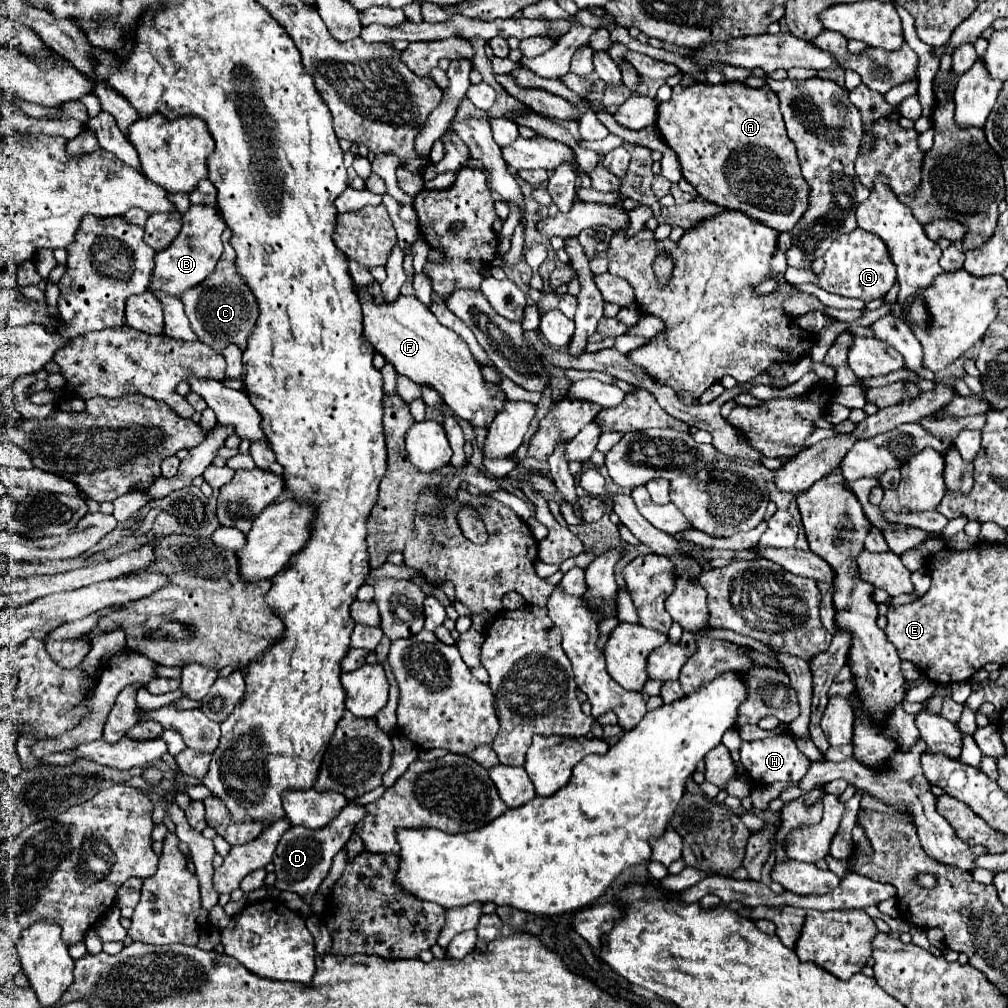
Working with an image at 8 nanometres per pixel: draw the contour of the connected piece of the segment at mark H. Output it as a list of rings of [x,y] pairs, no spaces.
[[[769,736],[741,744],[741,764],[759,784],[797,784],[807,768],[807,756],[797,748],[793,736]]]

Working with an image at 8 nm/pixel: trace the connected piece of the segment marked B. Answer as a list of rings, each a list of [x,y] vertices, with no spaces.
[[[191,206],[183,214],[183,228],[179,236],[171,242],[167,250],[155,254],[155,270],[151,274],[151,288],[163,294],[181,296],[185,290],[201,284],[211,272],[215,272],[217,260],[223,252],[221,232],[225,230],[225,222],[213,206]]]

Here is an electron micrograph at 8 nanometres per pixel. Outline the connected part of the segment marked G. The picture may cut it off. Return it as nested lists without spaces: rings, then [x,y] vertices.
[[[853,230],[849,234],[843,234],[833,242],[833,246],[825,252],[825,268],[821,274],[815,274],[813,270],[799,270],[789,266],[785,272],[785,280],[793,284],[815,284],[827,292],[841,294],[847,298],[861,298],[865,302],[871,302],[875,298],[883,298],[893,284],[897,284],[897,268],[891,260],[889,248],[885,242],[867,230]]]

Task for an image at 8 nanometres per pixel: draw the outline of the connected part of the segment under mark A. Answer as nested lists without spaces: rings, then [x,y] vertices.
[[[705,82],[691,86],[677,84],[673,86],[671,100],[659,104],[657,128],[667,146],[679,156],[683,178],[709,202],[741,210],[779,232],[791,230],[805,214],[809,186],[805,186],[805,180],[801,178],[799,158],[787,136],[779,110],[779,98],[767,84],[761,88],[749,88],[743,82],[721,82],[715,86]]]

